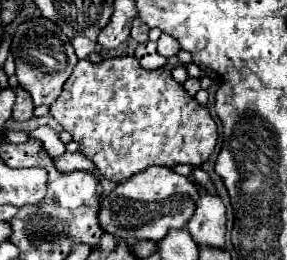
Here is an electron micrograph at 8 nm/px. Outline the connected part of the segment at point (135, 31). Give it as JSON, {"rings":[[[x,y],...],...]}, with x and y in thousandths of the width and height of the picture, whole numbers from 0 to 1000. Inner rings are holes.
{"rings":[[[467,77],[467,92],[460,92],[460,131],[453,131],[474,162],[509,162],[516,154],[516,100],[502,100],[502,85],[495,77]]]}

